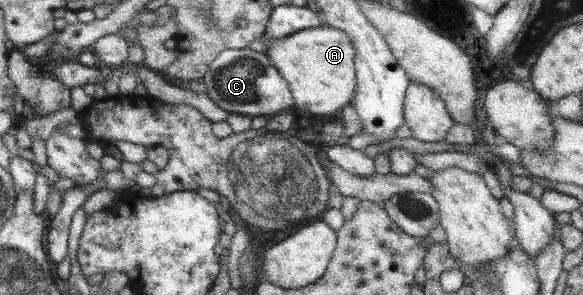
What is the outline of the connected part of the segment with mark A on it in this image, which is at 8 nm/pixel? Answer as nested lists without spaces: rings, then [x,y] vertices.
[[[321,24],[316,28],[299,30],[280,40],[270,38],[264,46],[271,66],[290,84],[291,96],[298,109],[318,116],[332,116],[353,100],[357,85],[356,48],[342,30]]]

